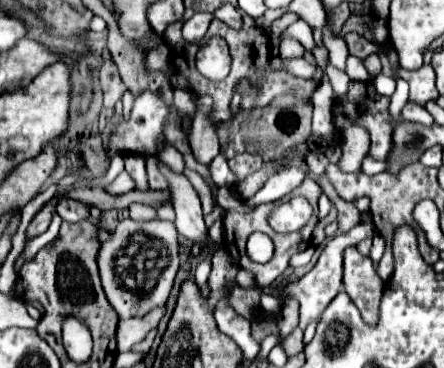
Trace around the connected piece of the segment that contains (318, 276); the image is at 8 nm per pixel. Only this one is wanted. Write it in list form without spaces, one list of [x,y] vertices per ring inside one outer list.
[[[365,220],[365,222],[357,224],[357,226],[351,228],[347,234],[335,236],[335,238],[329,240],[329,244],[323,248],[323,252],[321,252],[317,264],[313,266],[313,270],[307,272],[303,278],[291,282],[291,284],[285,288],[281,300],[285,300],[287,296],[293,296],[293,298],[299,300],[299,306],[301,306],[301,308],[299,308],[299,314],[301,314],[301,318],[299,318],[299,328],[301,328],[301,330],[305,330],[305,326],[307,326],[313,318],[321,316],[323,310],[331,304],[331,300],[343,290],[343,250],[345,250],[347,246],[355,246],[357,242],[361,242],[361,240],[367,238],[367,236],[377,236],[377,230],[375,230],[375,226],[373,226],[371,220]]]

